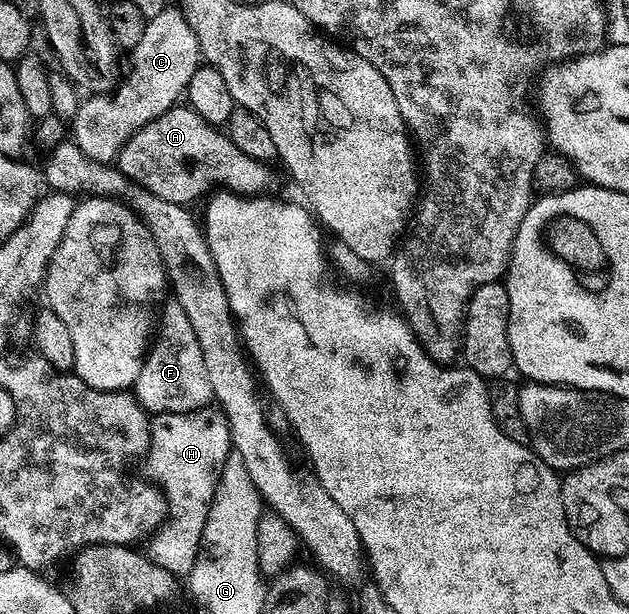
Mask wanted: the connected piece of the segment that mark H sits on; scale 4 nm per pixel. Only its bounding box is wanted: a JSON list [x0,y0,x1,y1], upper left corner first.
[147,409,230,577]

